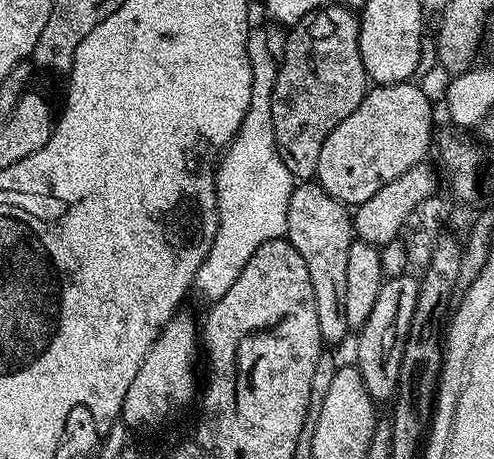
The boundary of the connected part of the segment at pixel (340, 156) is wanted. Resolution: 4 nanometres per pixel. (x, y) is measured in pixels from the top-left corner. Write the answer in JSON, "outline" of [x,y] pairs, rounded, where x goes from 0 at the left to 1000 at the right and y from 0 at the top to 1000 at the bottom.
{"outline":[[[848,183],[747,192],[733,224],[660,294],[660,312],[652,312],[652,331],[644,338],[638,392],[698,451],[741,442],[789,390],[806,390],[806,381],[852,357],[864,333],[868,340],[879,316],[874,237],[877,222]]]}

